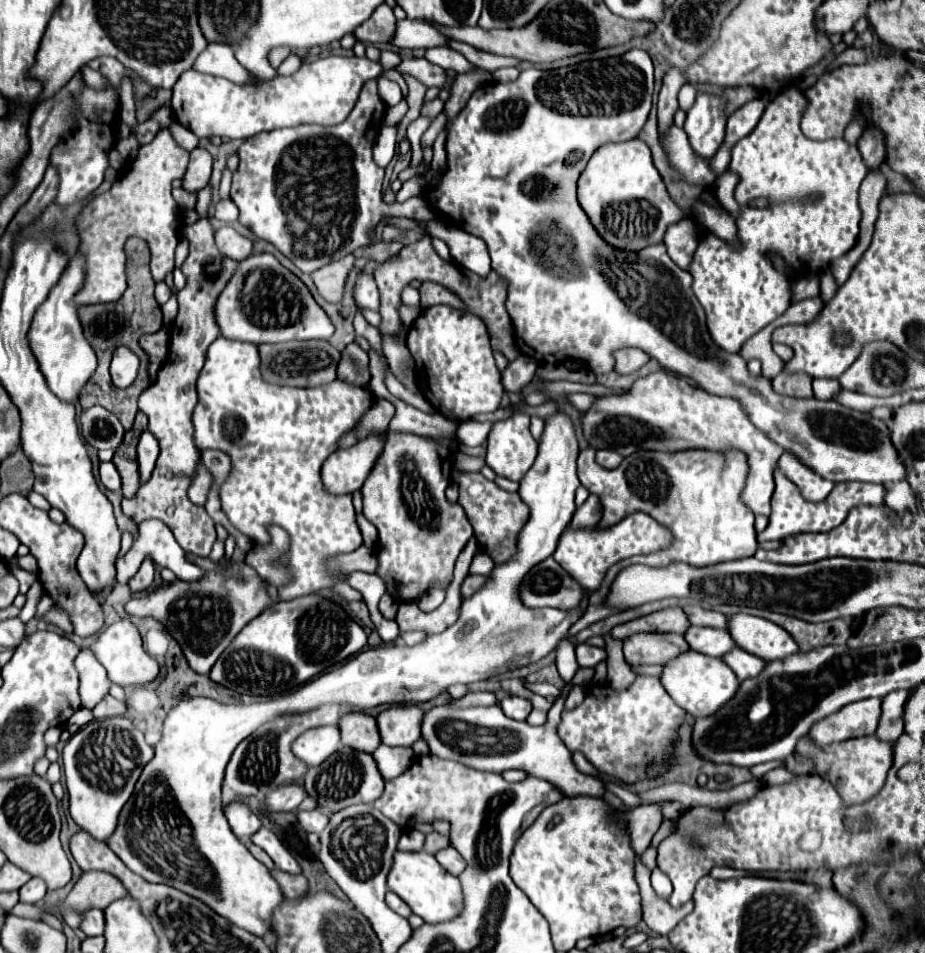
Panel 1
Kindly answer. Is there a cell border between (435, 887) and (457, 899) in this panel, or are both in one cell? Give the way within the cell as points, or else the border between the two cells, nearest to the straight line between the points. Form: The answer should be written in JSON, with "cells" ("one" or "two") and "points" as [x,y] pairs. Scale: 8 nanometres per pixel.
{"cells":"one","points":[[446,894]]}

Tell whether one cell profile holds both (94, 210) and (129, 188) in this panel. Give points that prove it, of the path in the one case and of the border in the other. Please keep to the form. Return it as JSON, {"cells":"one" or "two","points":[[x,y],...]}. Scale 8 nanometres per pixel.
{"cells":"one","points":[[116,208]]}

